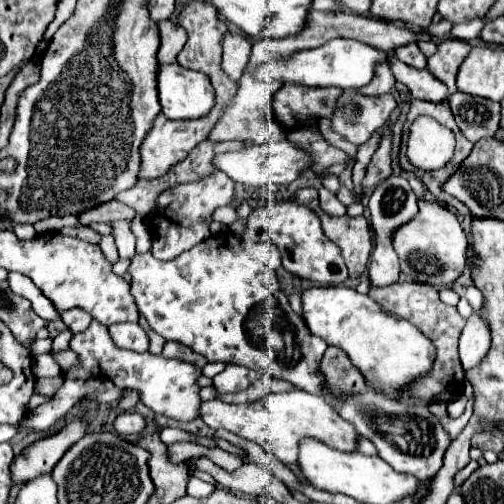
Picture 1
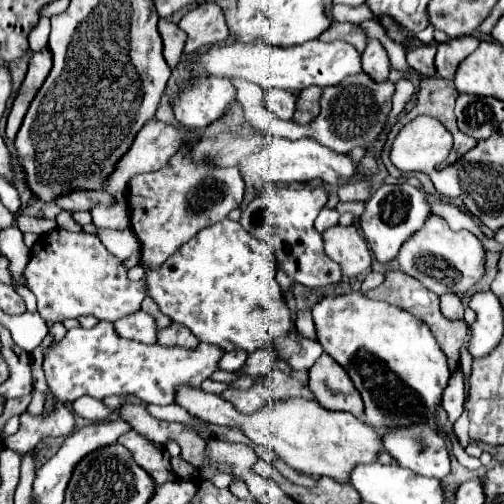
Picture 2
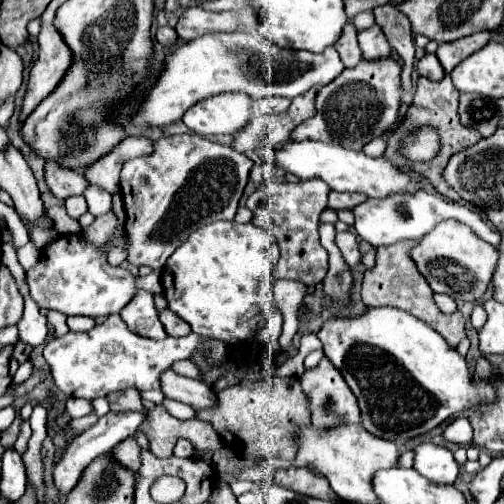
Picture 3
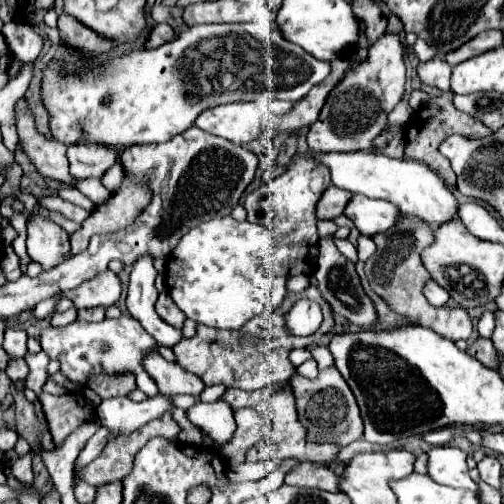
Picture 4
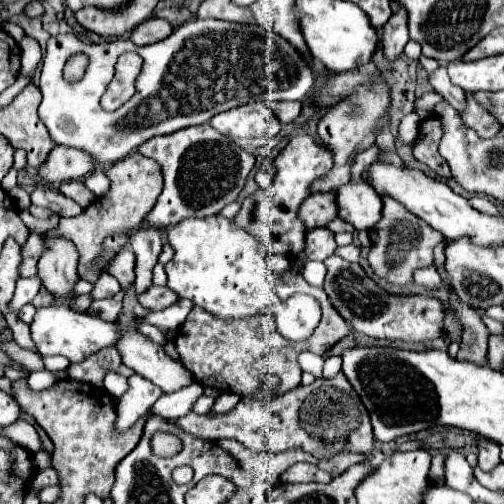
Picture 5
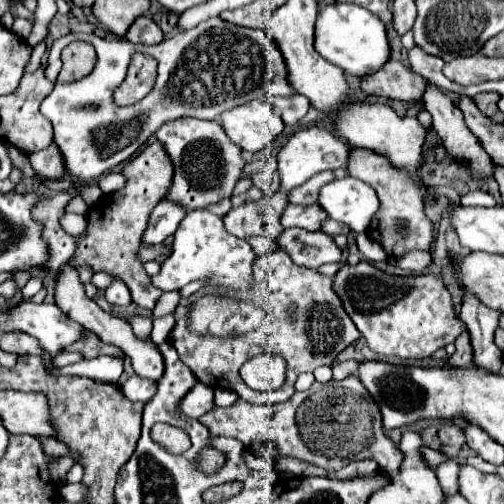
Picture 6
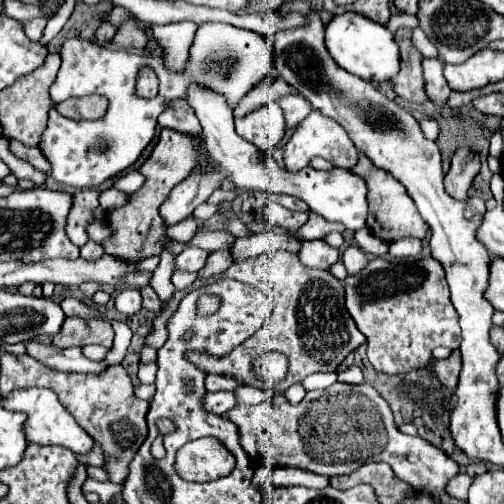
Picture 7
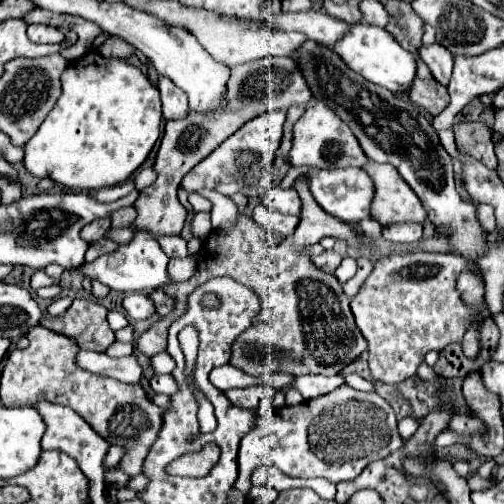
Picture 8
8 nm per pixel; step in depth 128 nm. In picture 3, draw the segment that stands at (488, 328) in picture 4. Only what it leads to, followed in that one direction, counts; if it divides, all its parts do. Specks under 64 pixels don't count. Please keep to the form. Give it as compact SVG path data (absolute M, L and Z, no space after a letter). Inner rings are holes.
M476 305L471 313L471 324L475 330L479 330L487 321L487 314L482 305Z

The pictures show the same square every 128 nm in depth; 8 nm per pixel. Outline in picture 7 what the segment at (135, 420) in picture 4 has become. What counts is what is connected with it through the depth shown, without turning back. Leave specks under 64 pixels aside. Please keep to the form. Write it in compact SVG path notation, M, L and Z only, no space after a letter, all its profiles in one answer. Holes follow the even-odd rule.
M208 392L208 396L204 396L204 408L212 408L212 412L226 414L236 404L238 398L234 392Z

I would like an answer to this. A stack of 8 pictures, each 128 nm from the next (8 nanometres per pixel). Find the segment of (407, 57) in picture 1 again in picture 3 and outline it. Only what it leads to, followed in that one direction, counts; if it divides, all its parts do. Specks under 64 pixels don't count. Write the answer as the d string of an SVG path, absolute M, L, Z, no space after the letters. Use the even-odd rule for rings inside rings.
M424 54L416 68L418 68L418 74L420 76L424 76L424 78L428 78L432 82L440 82L446 76L446 72L444 72L442 64L438 62L436 54Z

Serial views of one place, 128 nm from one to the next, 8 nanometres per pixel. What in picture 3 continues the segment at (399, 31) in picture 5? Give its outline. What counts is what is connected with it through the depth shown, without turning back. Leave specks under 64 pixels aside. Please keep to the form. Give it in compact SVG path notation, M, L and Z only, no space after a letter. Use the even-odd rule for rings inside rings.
M392 58L362 60L356 68L346 68L332 84L326 84L316 96L316 116L292 132L292 140L320 140L344 148L362 150L364 144L382 136L398 118L402 98L402 66Z

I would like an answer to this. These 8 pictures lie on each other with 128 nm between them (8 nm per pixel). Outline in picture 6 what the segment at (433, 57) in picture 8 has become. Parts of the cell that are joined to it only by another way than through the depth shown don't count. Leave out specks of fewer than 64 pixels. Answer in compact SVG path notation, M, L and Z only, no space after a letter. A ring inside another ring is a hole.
M430 84L428 88L426 88L426 92L424 92L424 106L426 106L426 110L432 114L432 120L434 120L434 128L438 130L438 134L440 134L440 138L444 140L444 146L446 146L446 150L454 156L454 158L458 158L458 160L462 160L462 162L466 162L474 172L478 172L480 176L490 176L490 174L494 174L494 164L492 164L492 158L484 152L484 148L482 148L482 144L480 144L480 140L468 130L468 126L464 124L464 114L460 112L460 108L452 102L452 98L450 96L446 96L438 86L434 86L434 84Z

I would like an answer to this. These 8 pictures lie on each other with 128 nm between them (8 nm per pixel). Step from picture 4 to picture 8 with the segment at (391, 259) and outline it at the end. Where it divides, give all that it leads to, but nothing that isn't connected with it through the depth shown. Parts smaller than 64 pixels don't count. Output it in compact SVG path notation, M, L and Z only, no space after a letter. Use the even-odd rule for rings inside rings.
M368 162L364 164L368 176L376 184L376 196L372 202L372 216L382 224L394 222L424 222L426 210L412 188L390 164Z

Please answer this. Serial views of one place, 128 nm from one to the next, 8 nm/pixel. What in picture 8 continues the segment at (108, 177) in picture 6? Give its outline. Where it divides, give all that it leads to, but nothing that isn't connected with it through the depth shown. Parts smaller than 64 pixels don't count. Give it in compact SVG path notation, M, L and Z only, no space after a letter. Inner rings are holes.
M144 168L144 170L140 170L140 172L134 176L134 182L136 182L136 188L138 188L138 190L148 188L154 180L156 180L156 170L154 170L154 168Z

